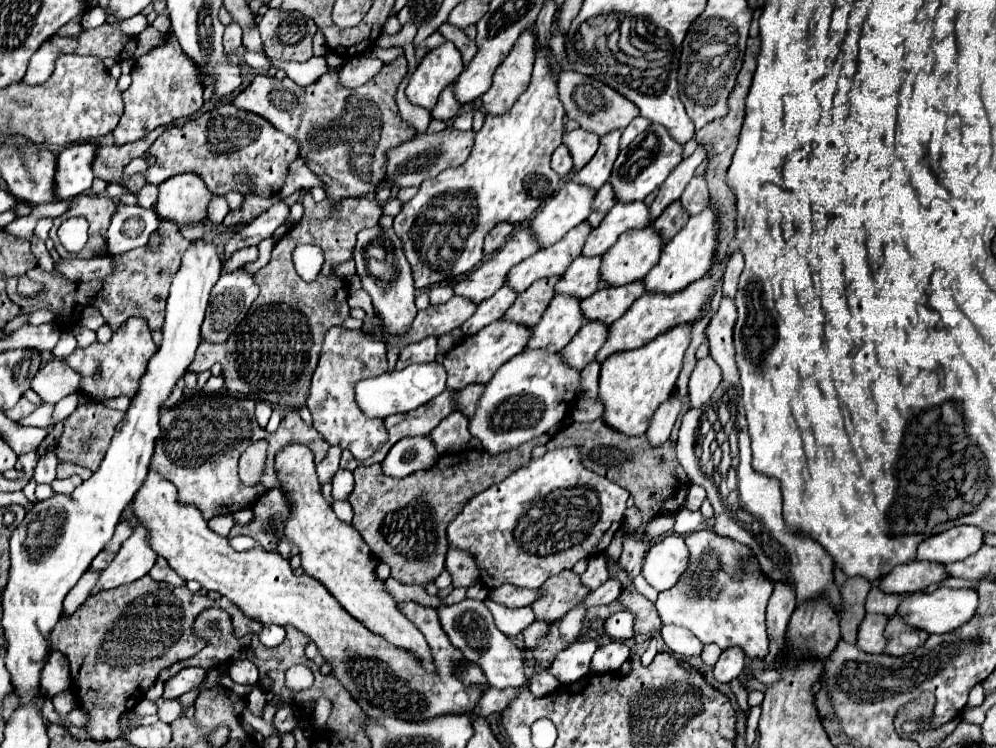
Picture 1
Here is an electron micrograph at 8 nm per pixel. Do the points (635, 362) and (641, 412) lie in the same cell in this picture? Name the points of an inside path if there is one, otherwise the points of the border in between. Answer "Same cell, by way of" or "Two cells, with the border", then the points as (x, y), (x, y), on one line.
Same cell, by way of (638, 392), (635, 407)

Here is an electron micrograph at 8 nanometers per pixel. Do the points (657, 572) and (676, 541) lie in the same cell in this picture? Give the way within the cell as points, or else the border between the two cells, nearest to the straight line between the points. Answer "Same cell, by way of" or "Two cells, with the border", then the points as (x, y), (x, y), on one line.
Same cell, by way of (664, 557)

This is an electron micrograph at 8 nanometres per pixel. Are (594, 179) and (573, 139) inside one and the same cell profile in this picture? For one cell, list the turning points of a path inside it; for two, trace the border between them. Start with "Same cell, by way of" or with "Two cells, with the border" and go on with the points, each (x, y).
Two cells, with the border (573, 173), (579, 172), (592, 160), (594, 154), (598, 151), (600, 137)

